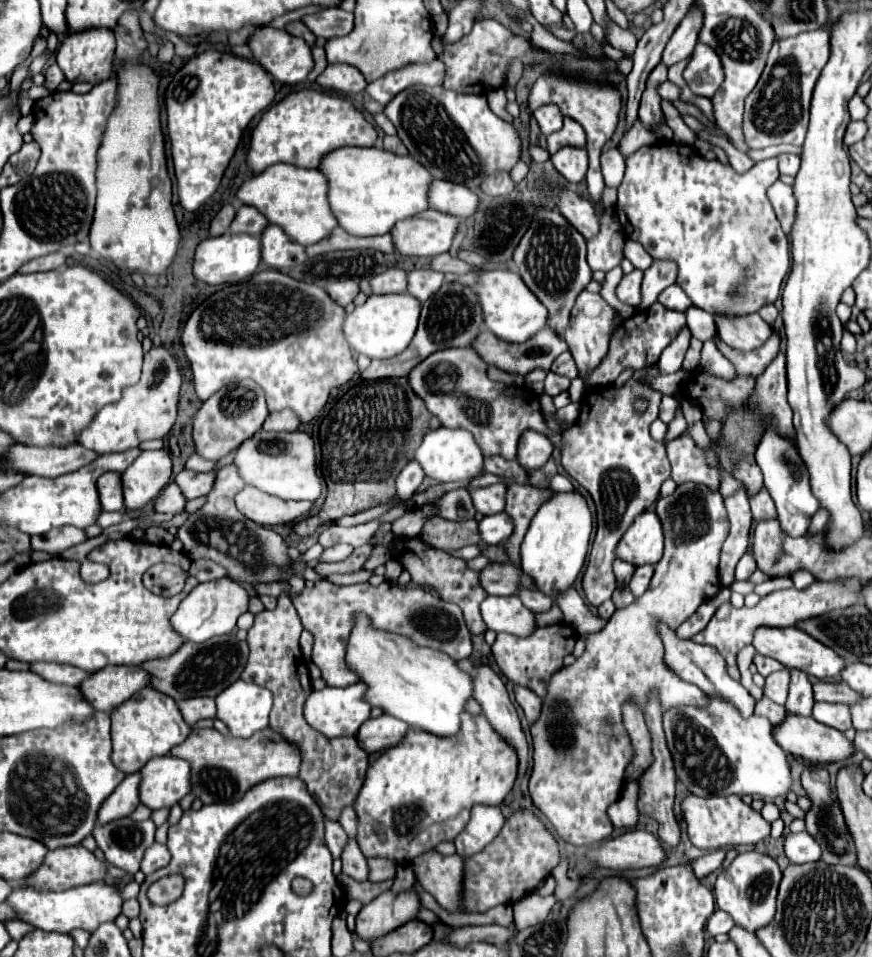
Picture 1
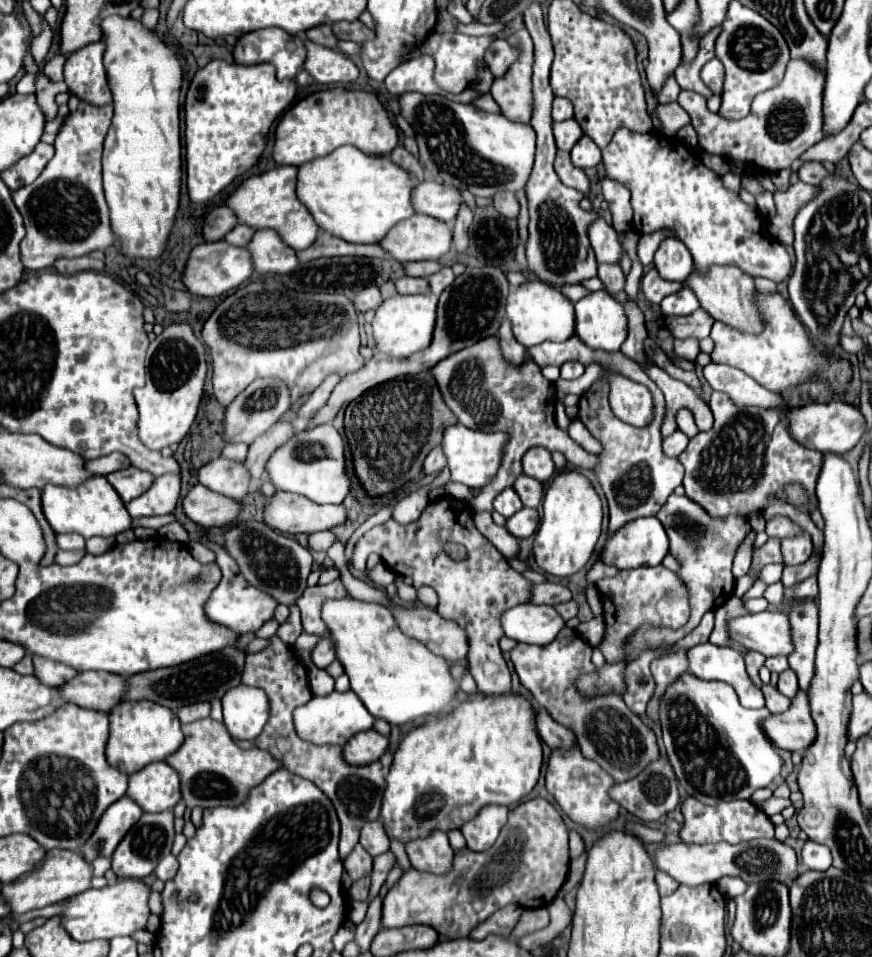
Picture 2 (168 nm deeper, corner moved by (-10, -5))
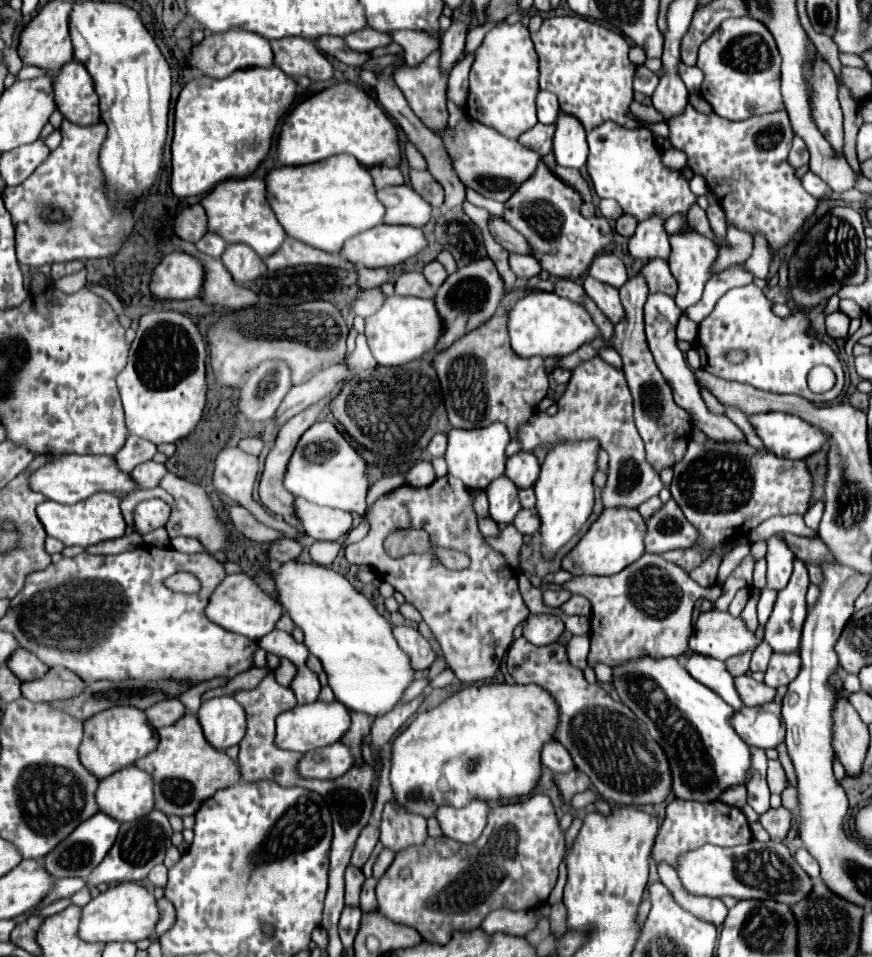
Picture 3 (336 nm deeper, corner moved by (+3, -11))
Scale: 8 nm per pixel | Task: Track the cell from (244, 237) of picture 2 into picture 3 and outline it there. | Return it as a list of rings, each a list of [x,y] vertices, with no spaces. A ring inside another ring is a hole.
[[[207,232],[195,246],[197,246],[197,250],[201,250],[203,254],[213,256],[213,258],[219,258],[219,256],[223,254],[223,250],[225,250],[227,244],[225,244],[225,240],[223,240],[221,236]]]

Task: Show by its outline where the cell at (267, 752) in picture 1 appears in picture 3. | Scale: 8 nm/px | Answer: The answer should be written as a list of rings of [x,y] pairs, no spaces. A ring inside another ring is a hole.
[[[185,714],[177,724],[157,728],[159,744],[149,756],[137,760],[137,768],[153,776],[155,808],[167,816],[189,816],[195,814],[205,800],[209,800],[217,790],[229,788],[239,782],[239,766],[221,750],[215,750],[203,736],[201,724],[195,714]]]

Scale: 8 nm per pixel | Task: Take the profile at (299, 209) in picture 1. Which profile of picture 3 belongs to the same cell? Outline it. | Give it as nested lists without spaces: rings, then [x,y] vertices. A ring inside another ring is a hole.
[[[237,178],[225,180],[213,188],[207,196],[201,198],[201,206],[205,208],[209,220],[209,232],[219,234],[227,244],[247,244],[261,258],[271,256],[281,248],[287,238],[285,230],[277,222],[267,198],[265,198],[265,182],[261,178]]]

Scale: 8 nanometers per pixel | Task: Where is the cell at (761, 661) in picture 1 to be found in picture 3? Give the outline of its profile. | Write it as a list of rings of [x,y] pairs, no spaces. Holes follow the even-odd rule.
[[[759,644],[755,650],[753,650],[753,658],[751,658],[751,672],[757,672],[757,670],[767,670],[767,664],[769,664],[769,658],[771,658],[773,650],[769,648],[769,644]]]

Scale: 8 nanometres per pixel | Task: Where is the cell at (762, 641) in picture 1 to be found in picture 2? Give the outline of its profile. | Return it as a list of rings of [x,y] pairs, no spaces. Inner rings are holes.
[[[758,612],[730,622],[730,636],[748,650],[768,656],[790,656],[794,642],[790,638],[790,620],[780,612]]]

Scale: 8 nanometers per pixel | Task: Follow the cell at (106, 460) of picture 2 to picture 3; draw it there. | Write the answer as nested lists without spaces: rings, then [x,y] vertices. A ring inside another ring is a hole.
[[[129,436],[125,446],[121,448],[121,452],[115,456],[115,460],[123,472],[131,472],[137,464],[153,460],[155,454],[157,454],[157,446],[153,442],[149,442],[145,438]]]

